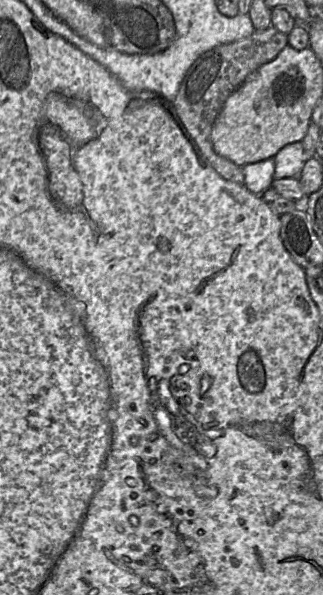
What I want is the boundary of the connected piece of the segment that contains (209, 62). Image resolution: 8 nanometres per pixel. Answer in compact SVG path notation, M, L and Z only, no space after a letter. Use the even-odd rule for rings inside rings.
M270 26L265 30L255 30L250 36L245 38L218 45L196 59L185 73L179 86L177 95L172 101L174 111L179 120L186 129L188 135L200 150L203 158L209 165L225 180L243 184L244 174L242 167L234 164L230 160L219 156L213 150L210 140L213 124L221 111L227 98L239 87L244 81L262 65L275 59L284 47L288 45L288 35L278 31L275 27Z

